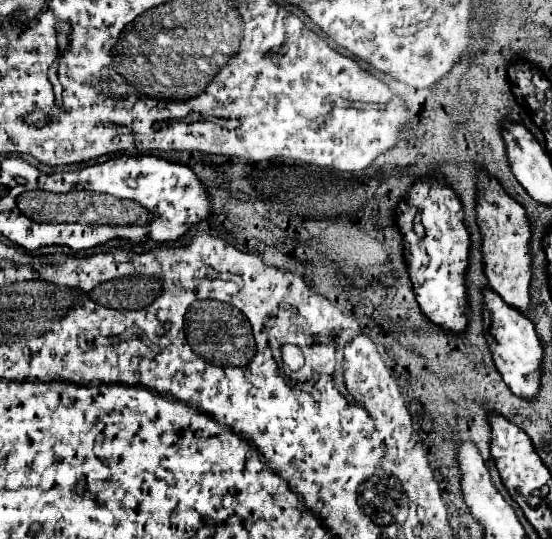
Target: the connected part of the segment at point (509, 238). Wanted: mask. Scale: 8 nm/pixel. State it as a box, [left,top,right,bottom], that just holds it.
[478,176,534,314]

